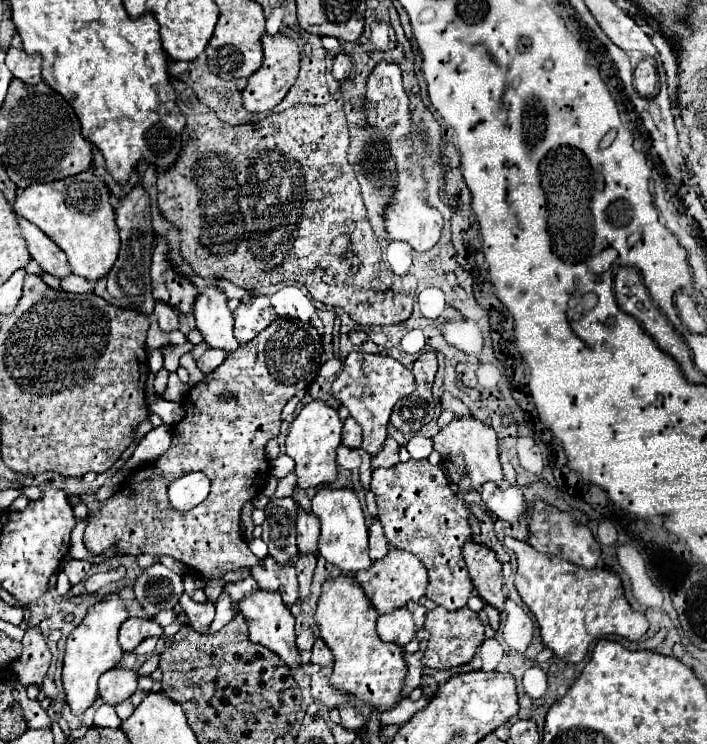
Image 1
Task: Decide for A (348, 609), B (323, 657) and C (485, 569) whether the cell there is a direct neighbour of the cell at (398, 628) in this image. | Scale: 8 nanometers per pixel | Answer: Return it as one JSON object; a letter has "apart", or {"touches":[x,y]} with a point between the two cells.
{"A":{"touches":[381,637]},"B":"apart","C":"apart"}

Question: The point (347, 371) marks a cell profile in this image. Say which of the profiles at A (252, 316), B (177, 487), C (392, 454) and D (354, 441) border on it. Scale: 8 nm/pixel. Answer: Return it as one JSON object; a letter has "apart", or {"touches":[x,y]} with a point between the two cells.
{"A":"apart","B":"apart","C":{"touches":[380,448]},"D":{"touches":[360,427]}}

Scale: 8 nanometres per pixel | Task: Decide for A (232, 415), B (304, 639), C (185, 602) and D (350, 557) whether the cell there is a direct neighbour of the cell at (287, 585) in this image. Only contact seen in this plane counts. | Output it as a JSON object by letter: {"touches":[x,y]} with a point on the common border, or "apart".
{"A":{"touches":[257,566]},"B":"apart","C":"apart","D":"apart"}

